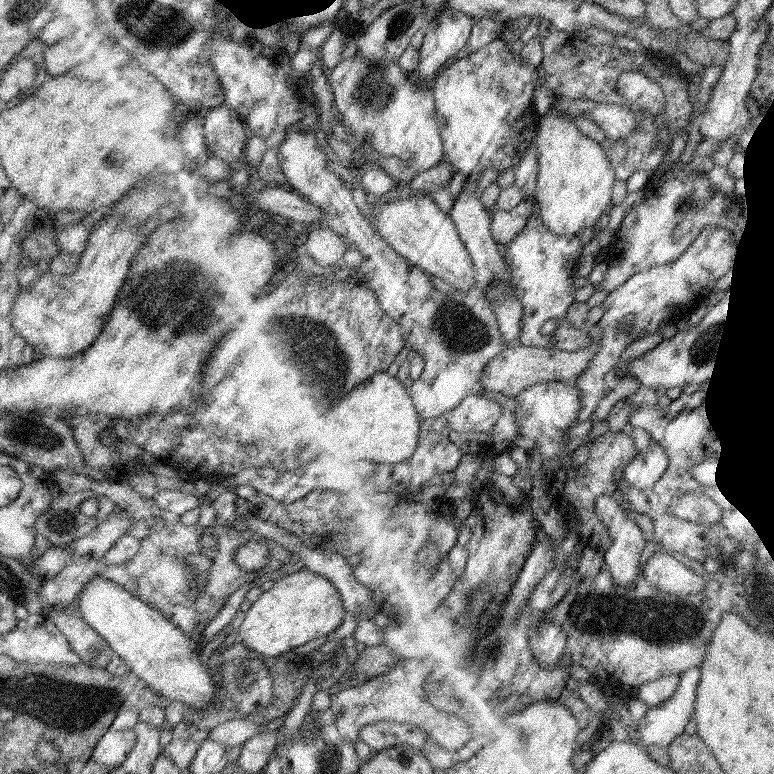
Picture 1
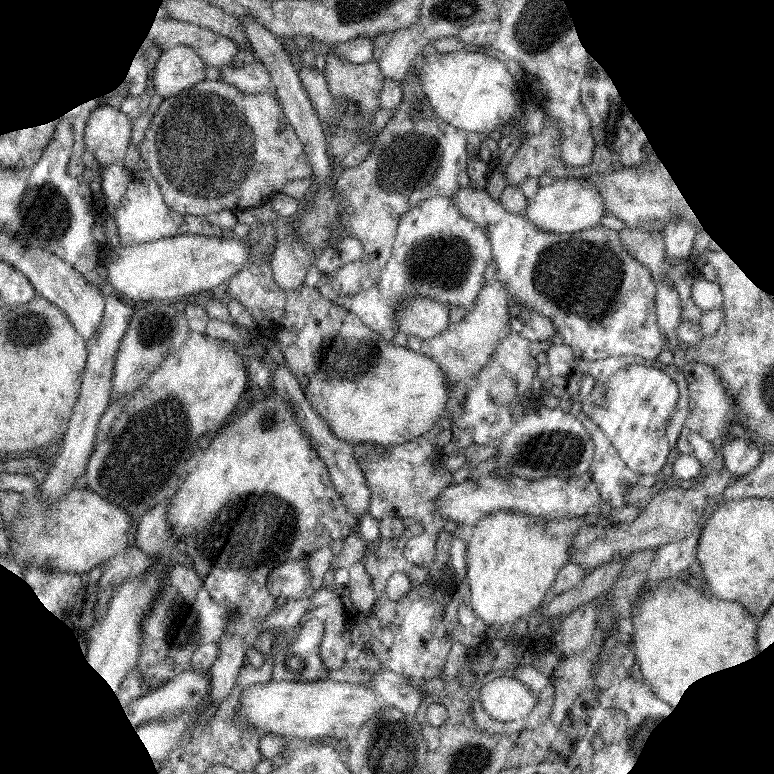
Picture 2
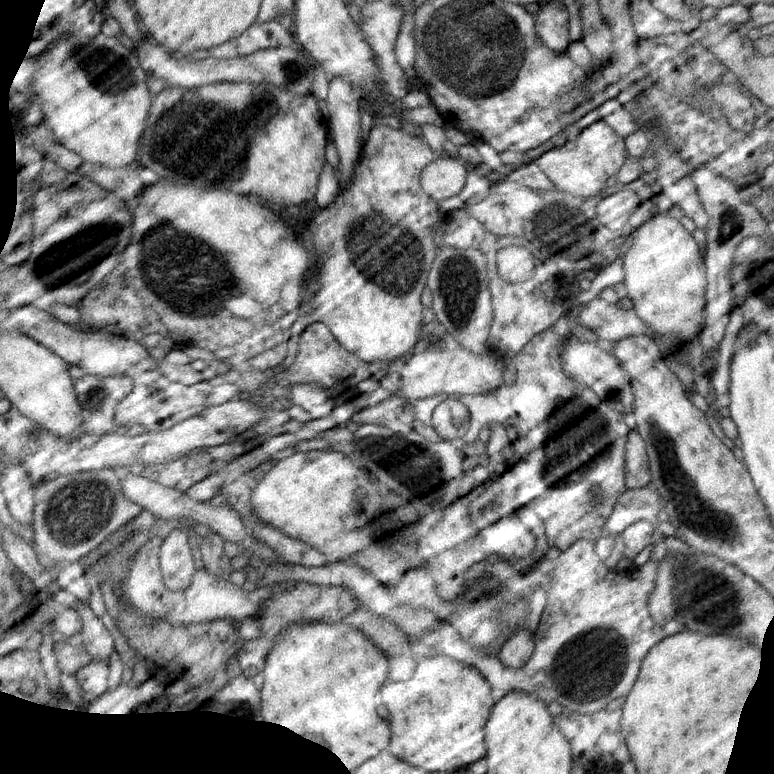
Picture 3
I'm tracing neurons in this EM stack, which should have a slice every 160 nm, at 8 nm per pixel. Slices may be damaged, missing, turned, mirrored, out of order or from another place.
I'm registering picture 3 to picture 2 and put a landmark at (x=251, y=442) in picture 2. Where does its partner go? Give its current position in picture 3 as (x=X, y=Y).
(x=278, y=236)

